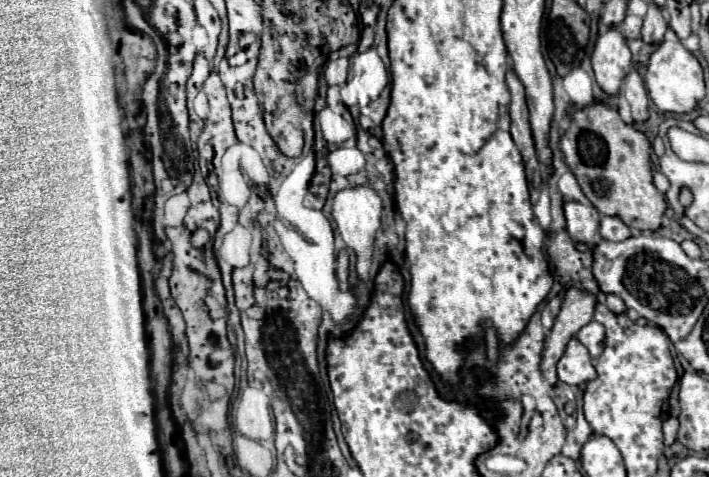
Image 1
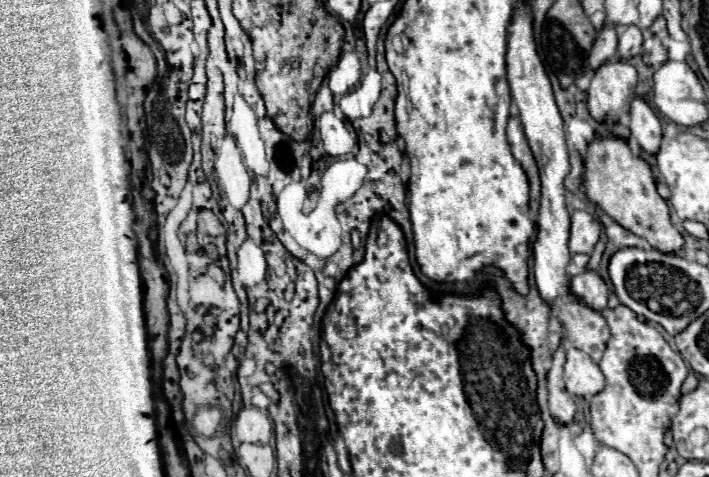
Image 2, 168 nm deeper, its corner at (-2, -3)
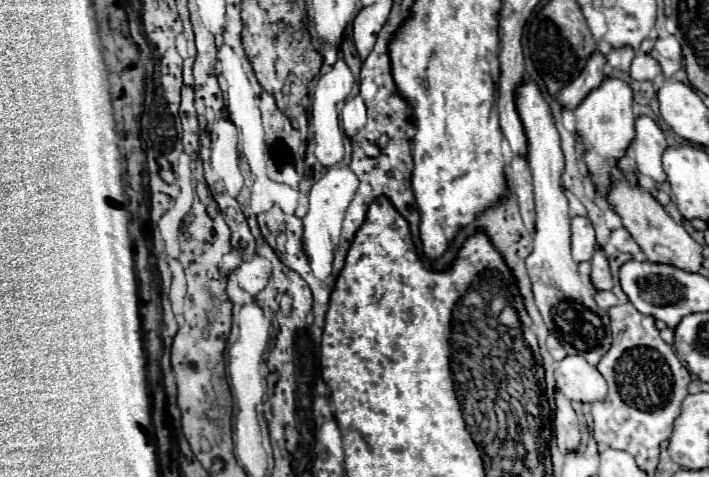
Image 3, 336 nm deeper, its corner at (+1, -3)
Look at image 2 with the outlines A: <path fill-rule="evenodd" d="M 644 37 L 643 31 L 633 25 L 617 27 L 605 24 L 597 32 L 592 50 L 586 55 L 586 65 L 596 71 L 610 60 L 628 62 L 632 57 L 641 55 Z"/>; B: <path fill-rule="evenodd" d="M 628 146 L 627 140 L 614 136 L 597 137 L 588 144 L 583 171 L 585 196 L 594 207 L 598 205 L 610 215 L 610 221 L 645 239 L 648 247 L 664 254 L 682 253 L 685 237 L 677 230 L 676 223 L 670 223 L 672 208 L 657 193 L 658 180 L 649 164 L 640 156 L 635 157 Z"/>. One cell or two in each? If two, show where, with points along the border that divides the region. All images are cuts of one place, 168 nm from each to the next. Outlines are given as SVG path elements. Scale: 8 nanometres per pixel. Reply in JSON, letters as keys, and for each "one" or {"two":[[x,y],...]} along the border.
{"A":{"two":[[618,27],[616,30],[616,58]]},"B":"one"}

